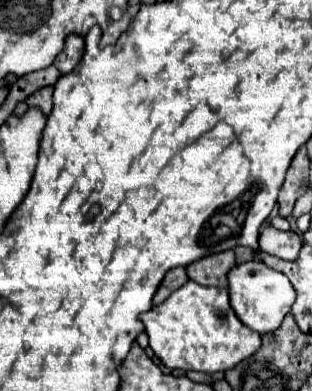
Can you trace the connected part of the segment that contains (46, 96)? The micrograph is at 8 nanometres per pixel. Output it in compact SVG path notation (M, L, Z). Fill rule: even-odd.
M44 87L44 89L36 91L34 95L30 95L28 107L38 107L48 117L52 111L52 87Z

